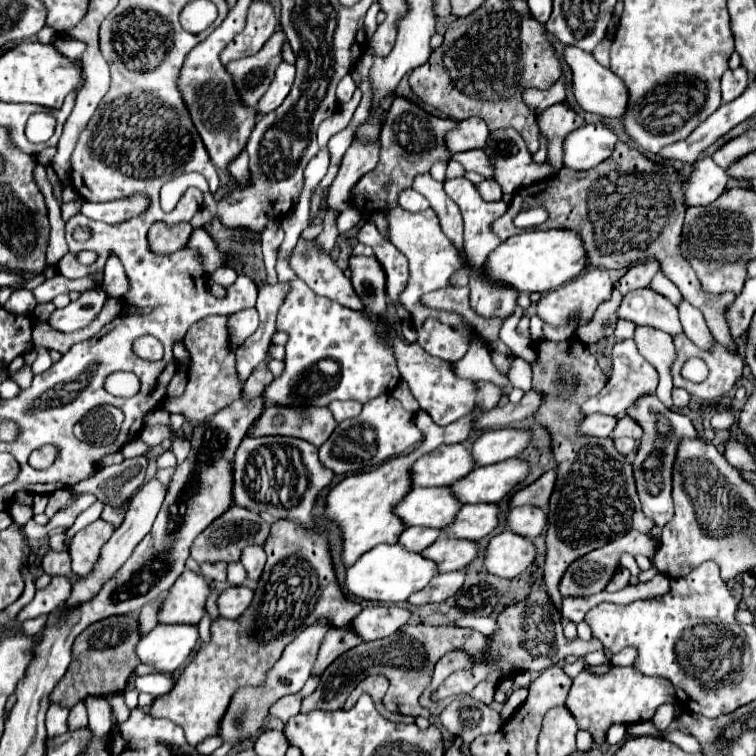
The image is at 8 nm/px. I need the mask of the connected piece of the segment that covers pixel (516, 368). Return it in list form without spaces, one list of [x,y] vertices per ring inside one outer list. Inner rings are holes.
[[[516,358],[512,362],[512,368],[508,372],[508,378],[512,382],[512,386],[520,388],[520,390],[530,390],[530,380],[532,380],[532,370],[530,364],[522,358]]]

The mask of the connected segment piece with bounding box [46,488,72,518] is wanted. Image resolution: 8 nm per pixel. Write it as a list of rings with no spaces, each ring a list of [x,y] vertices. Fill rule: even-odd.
[[[68,488],[54,492],[54,494],[50,496],[50,502],[48,502],[48,508],[46,508],[46,516],[52,518],[58,510],[66,508],[66,506],[70,504],[70,500],[72,500],[72,492],[70,492]]]

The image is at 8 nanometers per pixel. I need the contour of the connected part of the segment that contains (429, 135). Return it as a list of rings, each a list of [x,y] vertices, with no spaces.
[[[396,96],[382,126],[382,148],[380,148],[378,166],[366,176],[362,176],[360,182],[354,186],[354,196],[352,196],[354,206],[360,212],[372,212],[372,214],[384,212],[384,206],[386,208],[398,206],[398,192],[410,188],[416,174],[430,172],[436,160],[442,162],[450,160],[450,152],[446,148],[444,136],[452,128],[454,128],[452,120],[432,118],[418,104],[412,104],[410,100]]]

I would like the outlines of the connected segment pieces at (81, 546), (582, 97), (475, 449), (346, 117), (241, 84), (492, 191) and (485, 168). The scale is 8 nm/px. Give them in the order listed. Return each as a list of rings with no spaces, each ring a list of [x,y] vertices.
[[[96,520],[90,526],[82,528],[70,542],[68,552],[72,556],[72,572],[76,576],[86,576],[98,560],[102,546],[112,536],[114,528],[104,520]]]
[[[568,46],[564,50],[564,62],[570,66],[572,70],[572,92],[576,102],[580,104],[580,108],[584,108],[586,112],[598,114],[598,116],[608,116],[608,118],[622,118],[628,106],[628,90],[624,86],[624,82],[608,68],[600,66],[592,54],[576,48],[576,46]]]
[[[514,428],[488,430],[472,442],[470,452],[476,466],[488,466],[518,456],[528,442],[530,434],[526,430],[514,430]]]
[[[356,90],[354,96],[350,98],[350,102],[340,104],[338,110],[318,126],[318,144],[320,144],[320,148],[326,148],[328,140],[330,140],[336,132],[344,130],[344,128],[350,124],[352,114],[354,114],[354,110],[356,110],[358,104],[360,104],[360,98],[362,98],[362,92]]]
[[[278,30],[270,36],[270,40],[262,46],[258,54],[228,62],[226,70],[230,70],[230,76],[234,78],[234,86],[244,106],[254,108],[262,98],[262,94],[268,90],[274,78],[274,70],[282,62],[280,48],[284,40],[286,40],[284,32]]]
[[[484,180],[484,182],[480,182],[476,188],[478,188],[480,196],[482,196],[486,202],[500,200],[500,186],[498,186],[494,180]]]
[[[482,150],[458,152],[458,154],[452,154],[452,160],[460,162],[466,170],[474,170],[474,172],[482,174],[484,178],[492,178],[492,164]]]

